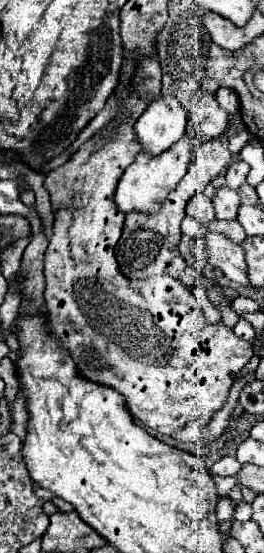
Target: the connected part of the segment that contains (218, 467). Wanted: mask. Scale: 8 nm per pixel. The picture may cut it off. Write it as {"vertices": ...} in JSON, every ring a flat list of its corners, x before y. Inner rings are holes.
{"vertices":[[223,456,219,462,215,462,211,466,211,474,219,474,219,476,235,476,239,472,239,460,235,456]]}

